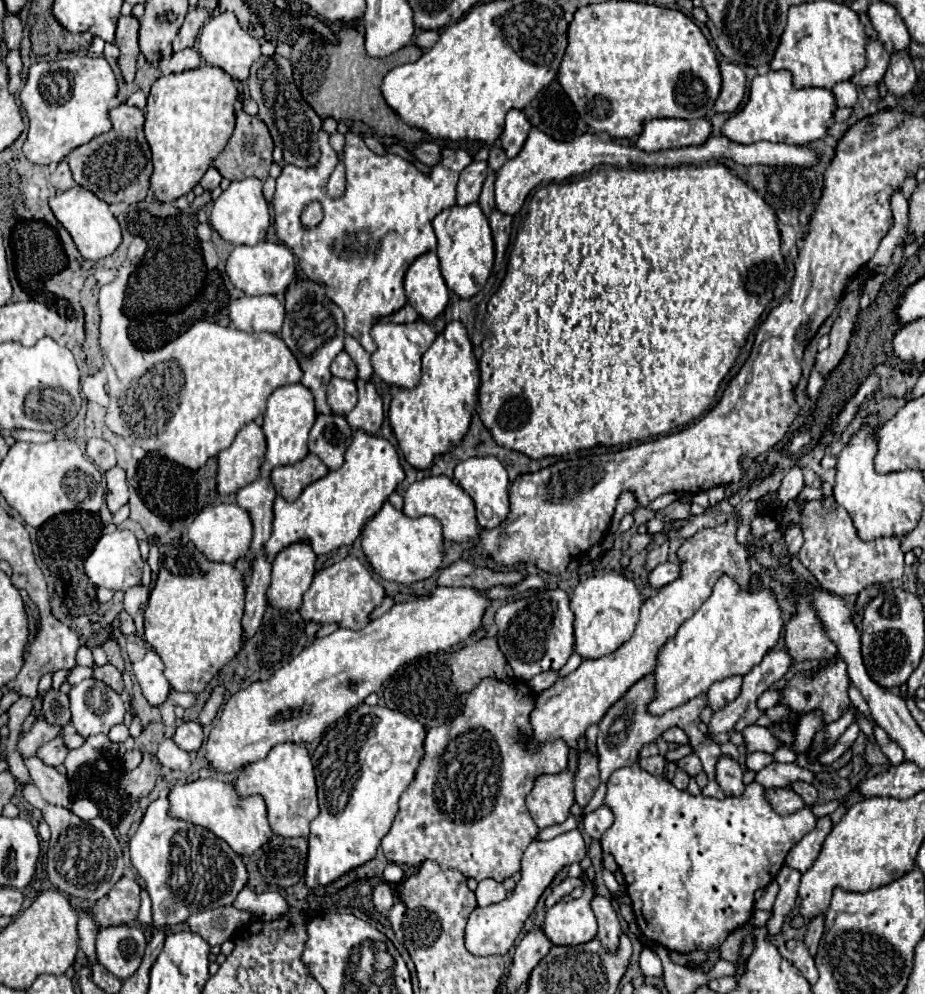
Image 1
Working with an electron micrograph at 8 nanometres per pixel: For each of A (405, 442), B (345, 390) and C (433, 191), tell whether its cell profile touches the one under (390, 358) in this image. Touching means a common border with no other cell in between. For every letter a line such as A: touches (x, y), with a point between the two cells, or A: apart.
A: touches (421, 366)
B: apart
C: touches (372, 337)

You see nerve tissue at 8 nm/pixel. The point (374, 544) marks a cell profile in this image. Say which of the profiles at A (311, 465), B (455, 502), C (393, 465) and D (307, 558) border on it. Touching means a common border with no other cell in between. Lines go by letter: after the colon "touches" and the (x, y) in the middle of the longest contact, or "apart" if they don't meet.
A: apart
B: touches (425, 515)
C: touches (371, 517)
D: apart

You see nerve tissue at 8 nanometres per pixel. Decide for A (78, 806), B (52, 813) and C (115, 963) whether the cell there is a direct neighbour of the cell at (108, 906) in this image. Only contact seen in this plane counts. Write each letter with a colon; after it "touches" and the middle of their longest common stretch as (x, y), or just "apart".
A: apart
B: touches (108, 892)
C: touches (116, 925)

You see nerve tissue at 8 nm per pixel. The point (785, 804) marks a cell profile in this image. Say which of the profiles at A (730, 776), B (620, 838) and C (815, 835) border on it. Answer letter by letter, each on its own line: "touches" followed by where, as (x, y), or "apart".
A: apart
B: touches (776, 811)
C: apart

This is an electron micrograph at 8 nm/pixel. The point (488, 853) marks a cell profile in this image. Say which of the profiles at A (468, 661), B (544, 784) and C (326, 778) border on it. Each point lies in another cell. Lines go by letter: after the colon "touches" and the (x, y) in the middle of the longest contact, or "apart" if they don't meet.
A: touches (494, 677)
B: touches (534, 786)
C: touches (406, 788)

